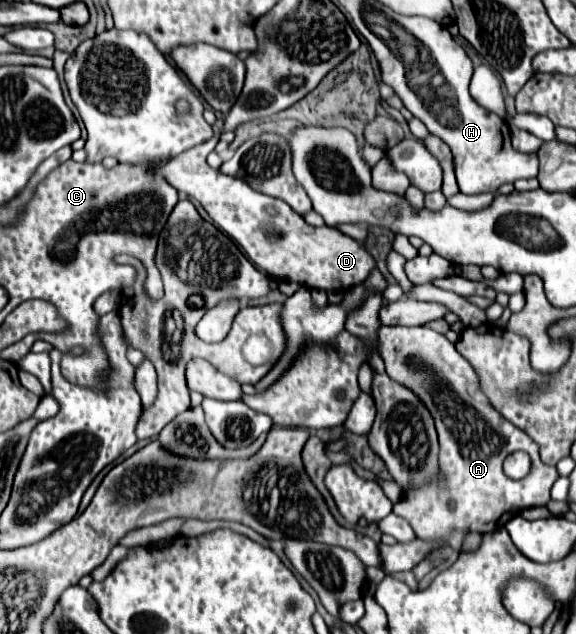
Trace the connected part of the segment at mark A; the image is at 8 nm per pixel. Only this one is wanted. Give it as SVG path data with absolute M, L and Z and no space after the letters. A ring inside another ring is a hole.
M381 326L379 352L389 378L409 388L425 404L439 434L439 462L445 474L443 484L429 484L427 488L419 488L419 492L407 492L393 504L393 512L411 524L417 538L429 542L439 540L459 550L469 532L493 532L499 520L501 526L505 526L525 508L545 506L549 502L549 490L559 476L557 468L543 464L537 444L515 424L503 420L491 406L481 390L477 372L457 352L455 344L425 326ZM517 450L531 456L533 470L523 480L507 480L503 460Z

